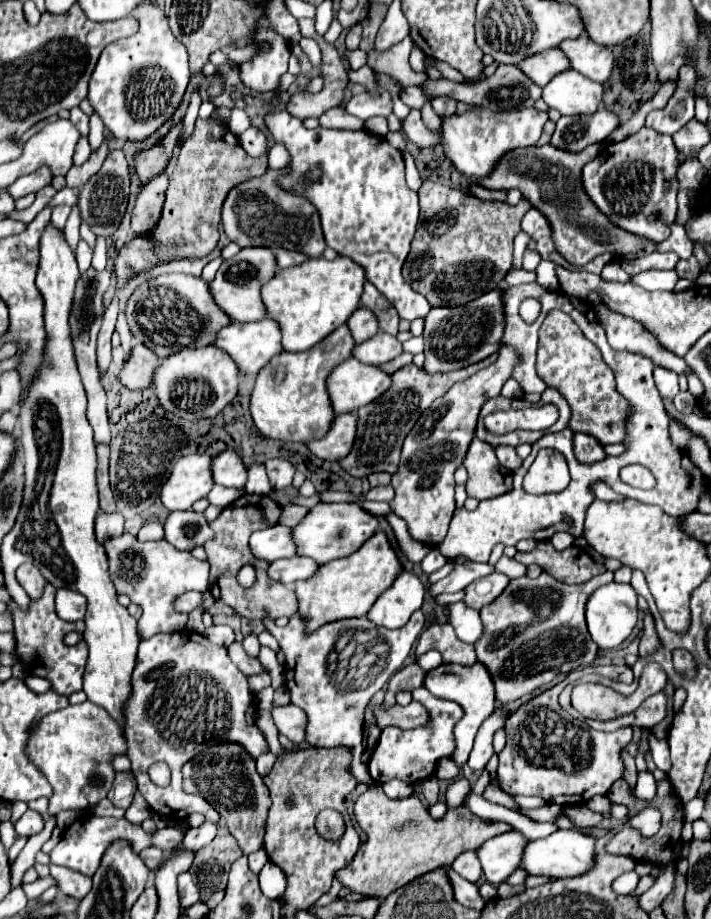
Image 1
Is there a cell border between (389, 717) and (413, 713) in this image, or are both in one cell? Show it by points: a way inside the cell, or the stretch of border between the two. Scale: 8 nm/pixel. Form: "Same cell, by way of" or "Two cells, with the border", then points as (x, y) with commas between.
Same cell, by way of (401, 715)

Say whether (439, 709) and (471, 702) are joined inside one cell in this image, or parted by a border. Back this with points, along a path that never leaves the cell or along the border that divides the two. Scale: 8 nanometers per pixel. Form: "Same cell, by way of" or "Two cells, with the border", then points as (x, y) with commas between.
Two cells, with the border (423, 687), (426, 687), (430, 694), (433, 694), (436, 698), (453, 700), (463, 709), (461, 720), (454, 728), (455, 750), (453, 757), (451, 757)

